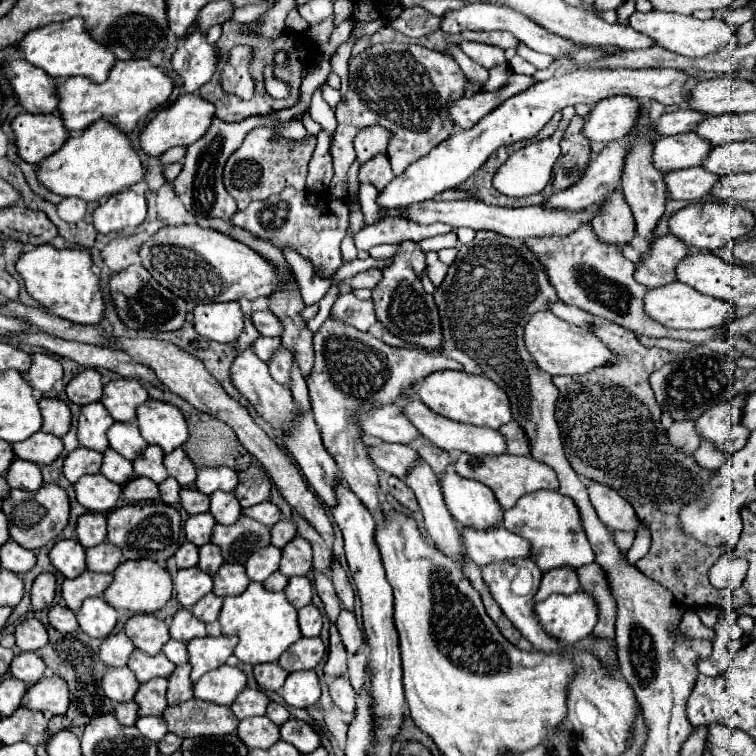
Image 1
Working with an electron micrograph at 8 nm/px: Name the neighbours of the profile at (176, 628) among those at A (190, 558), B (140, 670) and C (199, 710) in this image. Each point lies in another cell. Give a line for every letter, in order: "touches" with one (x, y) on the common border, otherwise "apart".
A: apart
B: apart
C: apart

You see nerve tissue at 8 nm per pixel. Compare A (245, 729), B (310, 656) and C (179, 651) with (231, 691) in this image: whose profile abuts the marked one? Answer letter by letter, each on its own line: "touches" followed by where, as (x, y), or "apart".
A: apart
B: apart
C: apart

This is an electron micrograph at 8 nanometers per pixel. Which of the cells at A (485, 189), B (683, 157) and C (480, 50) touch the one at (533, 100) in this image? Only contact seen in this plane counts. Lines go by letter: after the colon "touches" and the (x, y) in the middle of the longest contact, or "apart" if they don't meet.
A: touches (475, 171)
B: apart
C: apart

